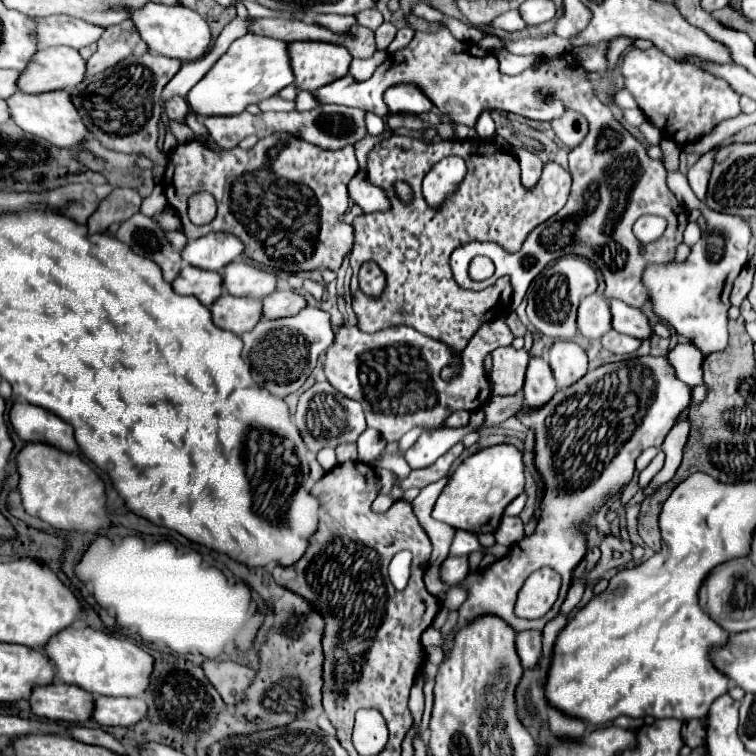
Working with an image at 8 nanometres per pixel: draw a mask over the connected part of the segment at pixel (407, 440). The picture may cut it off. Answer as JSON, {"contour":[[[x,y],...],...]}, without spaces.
{"contour":[[[413,428],[409,434],[405,434],[405,436],[399,440],[399,448],[401,448],[401,450],[409,450],[423,432],[431,432],[431,430],[439,430],[439,428]]]}

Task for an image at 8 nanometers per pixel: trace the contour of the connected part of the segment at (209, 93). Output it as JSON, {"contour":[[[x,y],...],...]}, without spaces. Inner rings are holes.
{"contour":[[[247,34],[237,38],[205,78],[191,88],[187,102],[193,112],[201,116],[233,116],[243,112],[249,104],[259,104],[261,100],[275,96],[285,86],[293,84],[293,80],[295,74],[289,58],[289,42],[261,34]]]}

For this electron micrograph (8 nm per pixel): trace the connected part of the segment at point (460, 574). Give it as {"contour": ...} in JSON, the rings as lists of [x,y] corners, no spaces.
{"contour":[[[447,556],[439,568],[439,574],[443,576],[441,580],[447,582],[447,586],[455,588],[457,584],[463,582],[463,578],[469,574],[469,562],[467,556]]]}

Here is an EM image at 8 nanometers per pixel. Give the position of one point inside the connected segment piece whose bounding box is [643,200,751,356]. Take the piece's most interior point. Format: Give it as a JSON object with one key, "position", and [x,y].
{"position":[693,297]}

